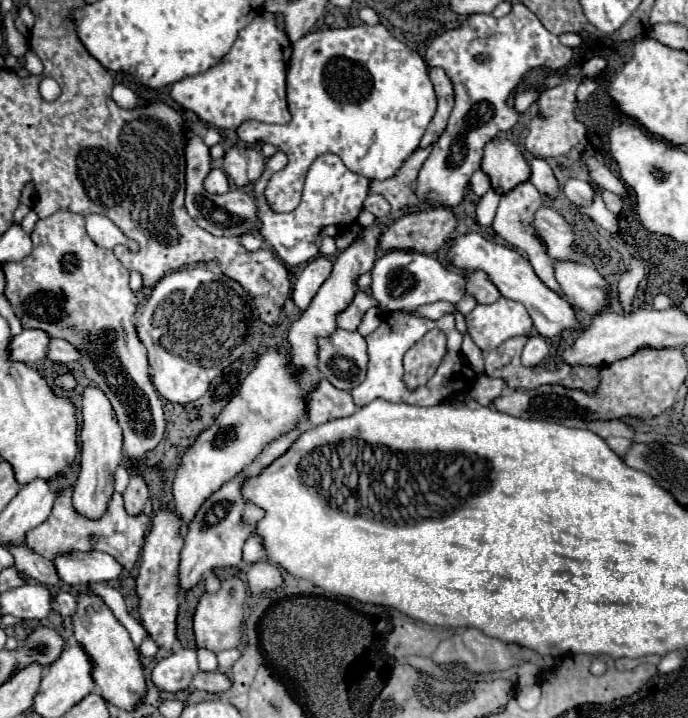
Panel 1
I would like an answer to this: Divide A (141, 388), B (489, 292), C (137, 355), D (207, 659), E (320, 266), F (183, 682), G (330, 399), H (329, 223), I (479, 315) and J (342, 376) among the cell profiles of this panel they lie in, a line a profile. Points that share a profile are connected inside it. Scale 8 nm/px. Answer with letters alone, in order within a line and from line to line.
A C
B
D
E
F
G
H
I
J

